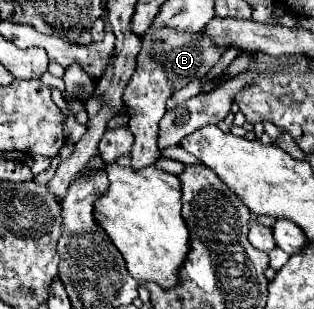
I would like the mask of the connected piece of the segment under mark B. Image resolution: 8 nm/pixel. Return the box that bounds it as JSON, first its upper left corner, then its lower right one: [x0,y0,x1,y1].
[124,25,232,167]

